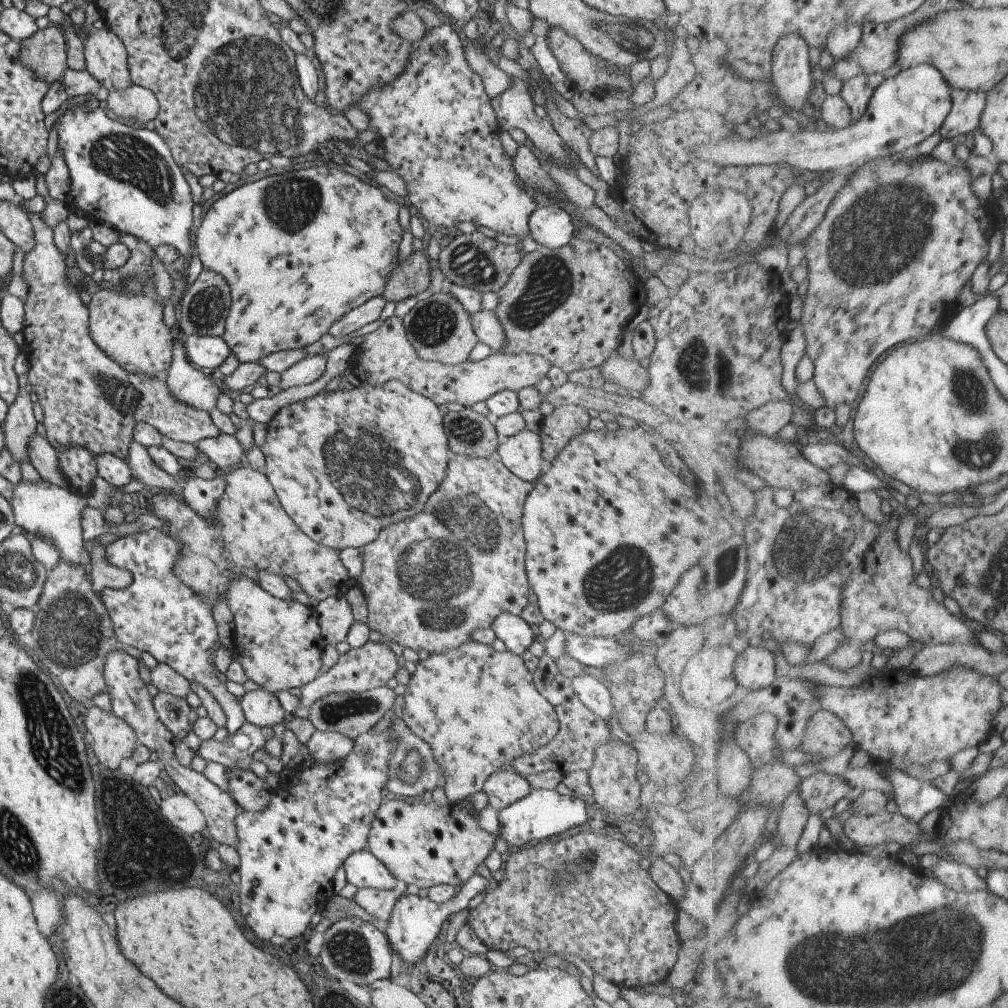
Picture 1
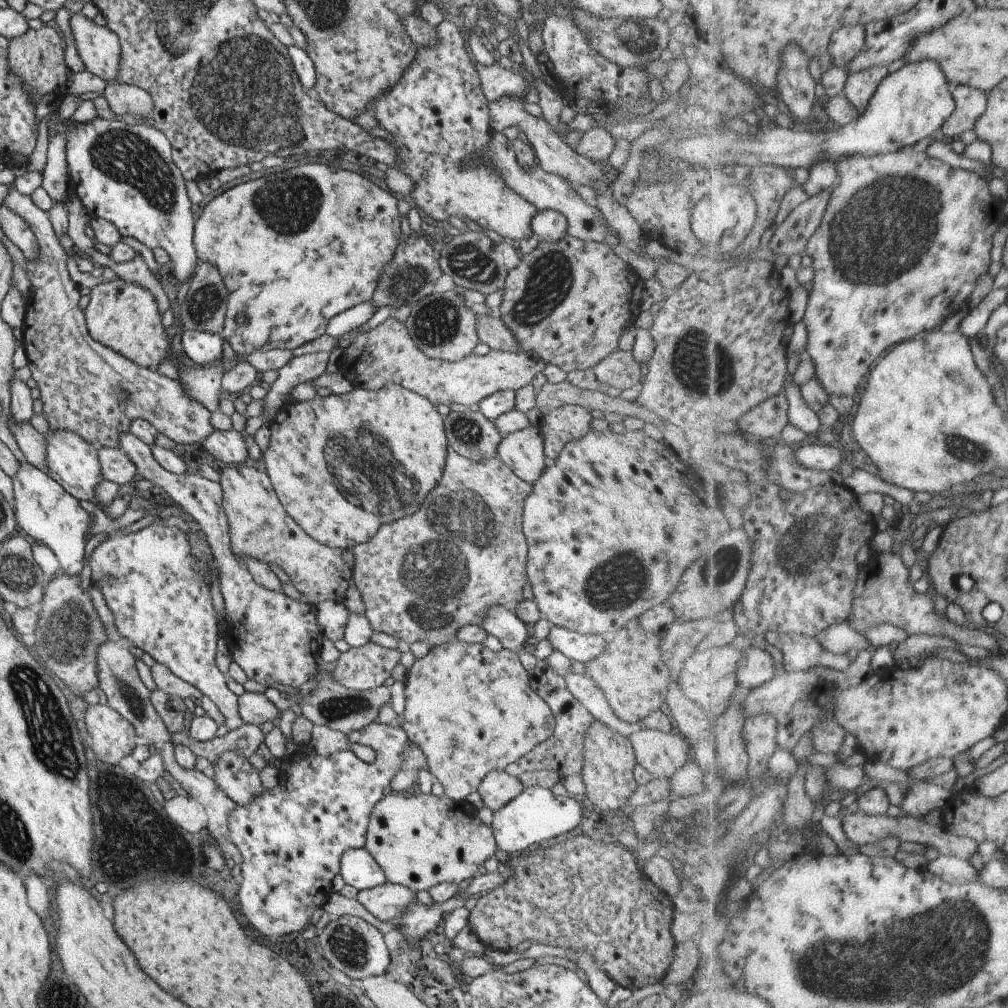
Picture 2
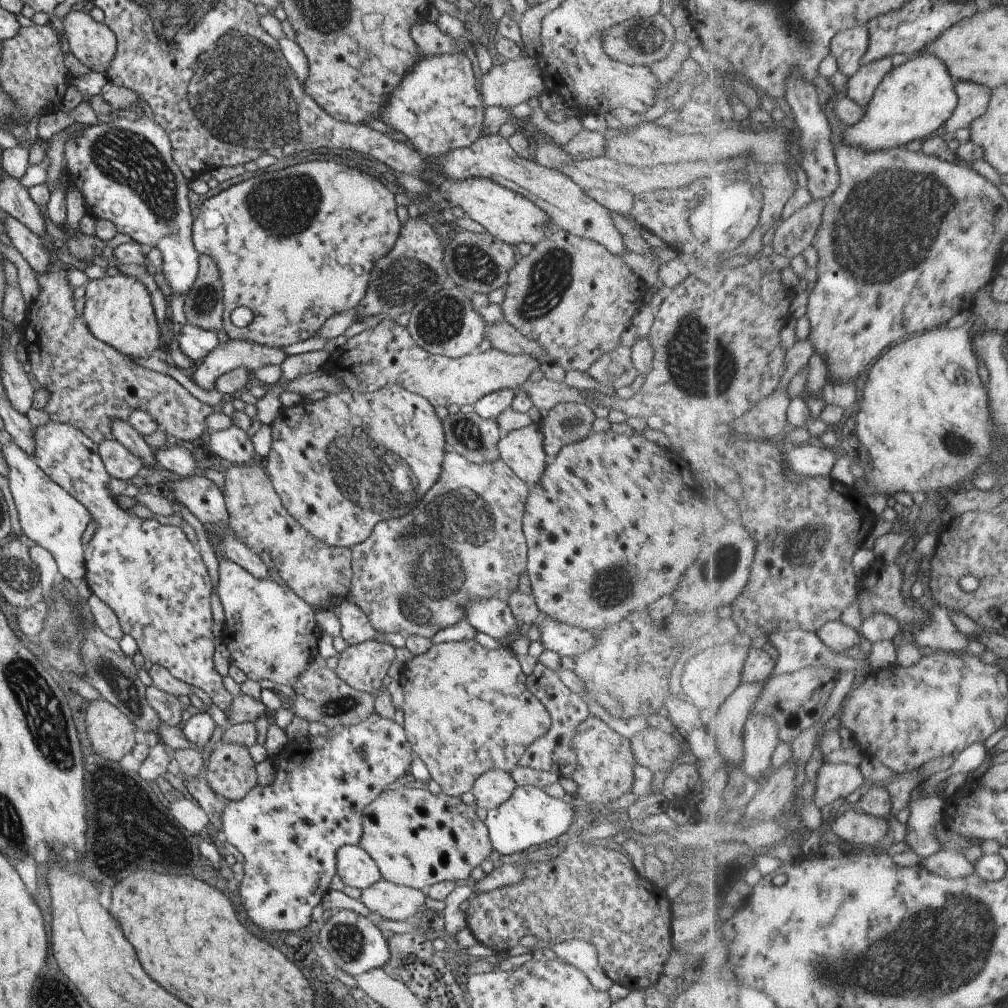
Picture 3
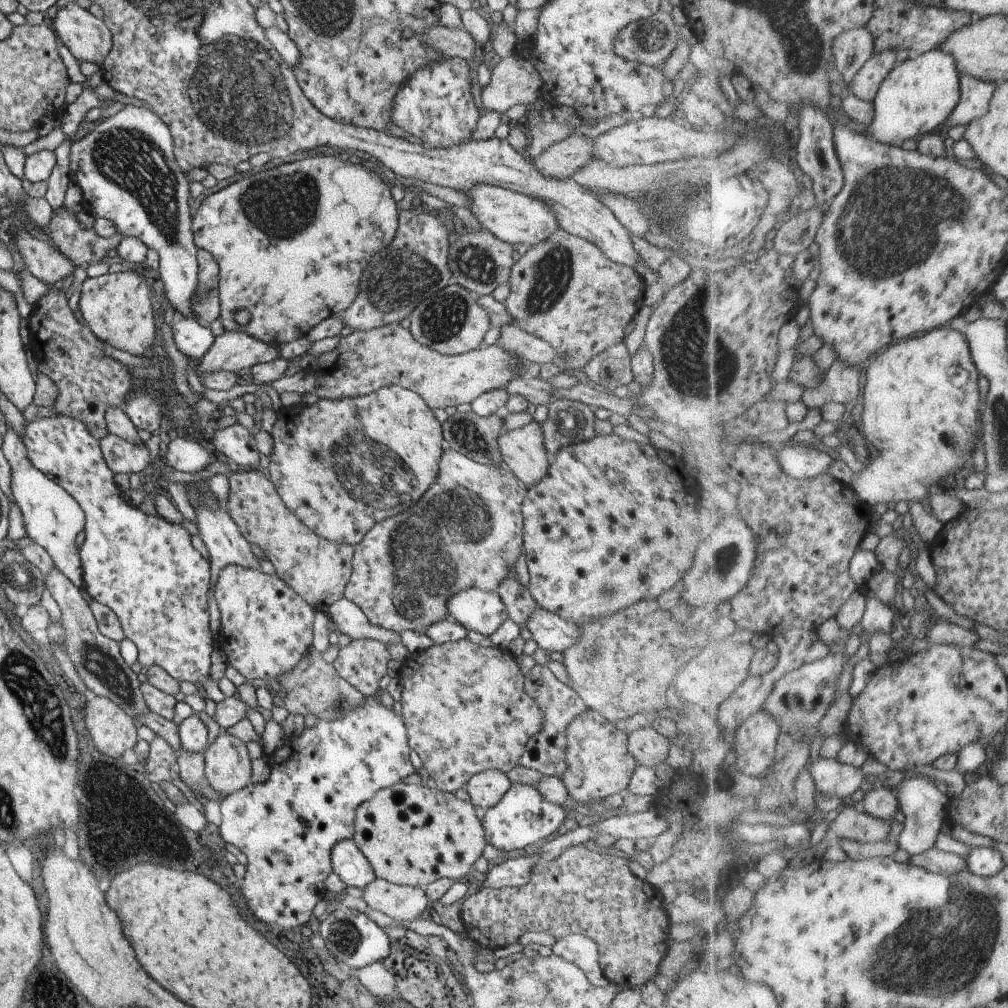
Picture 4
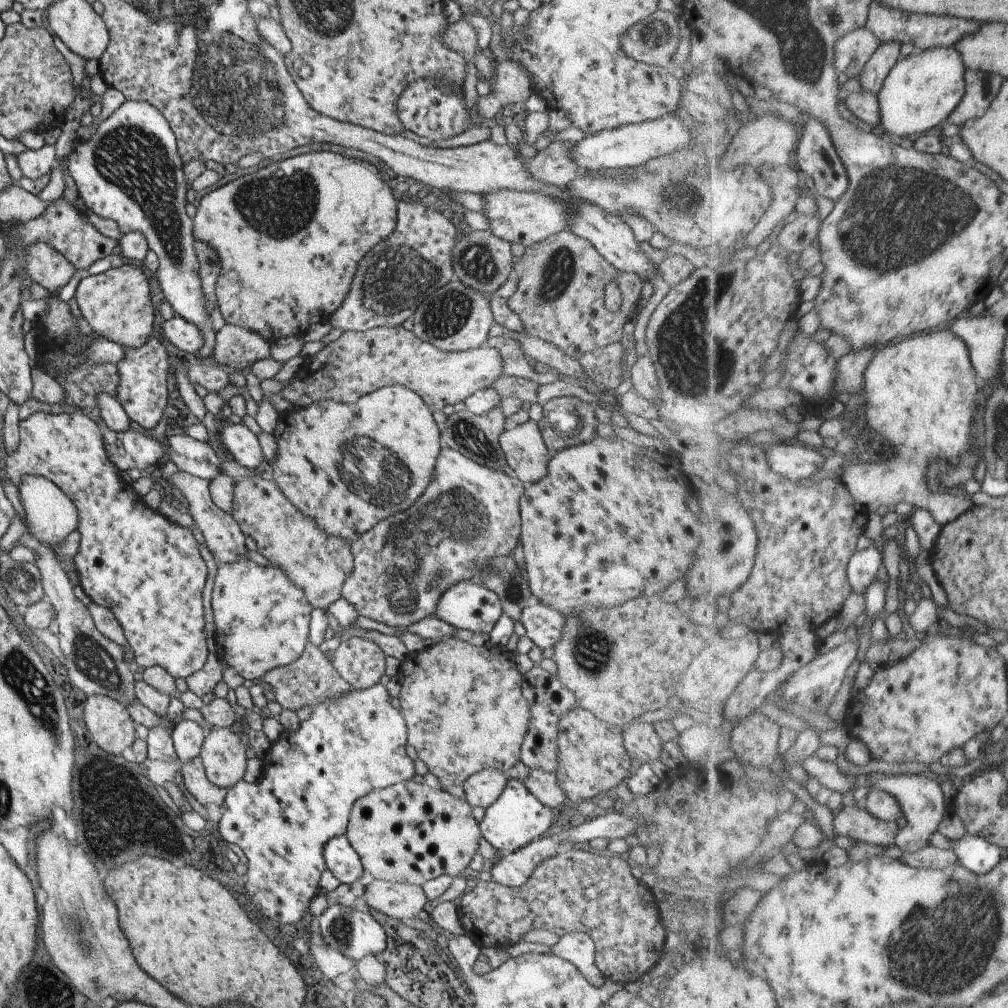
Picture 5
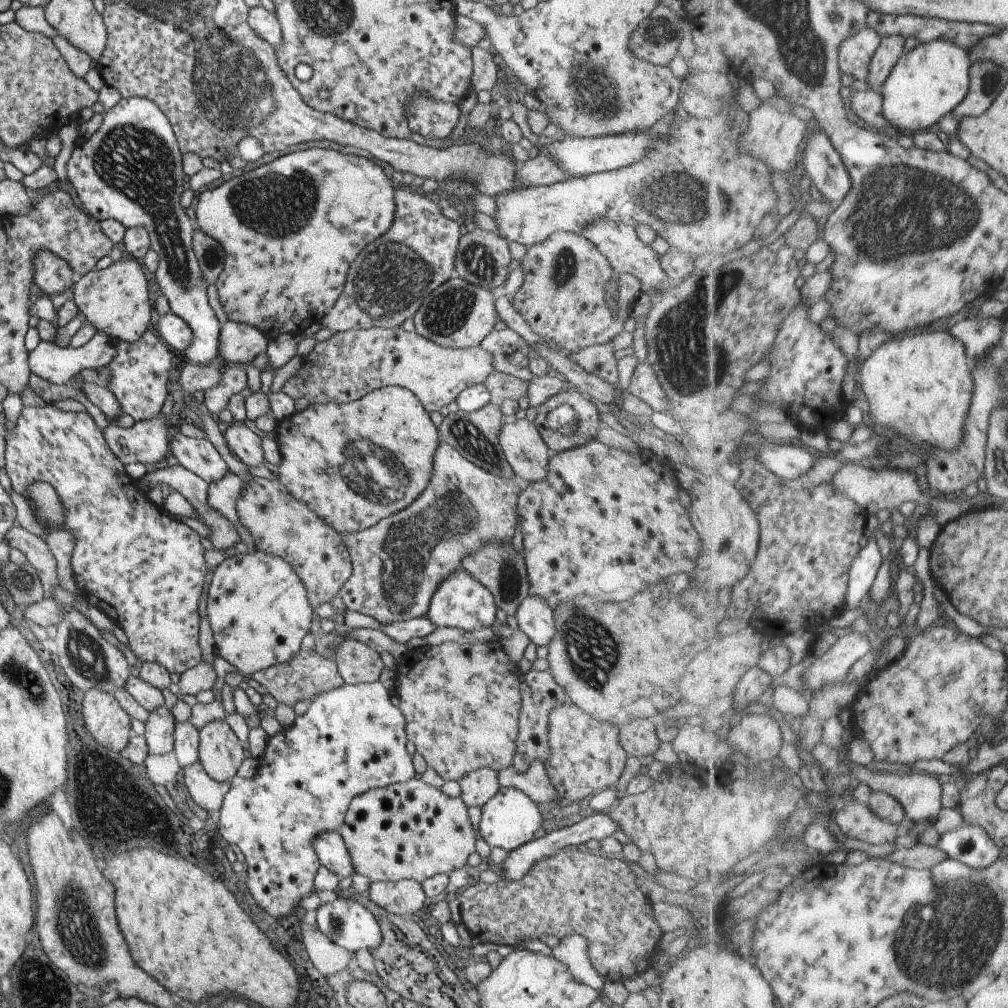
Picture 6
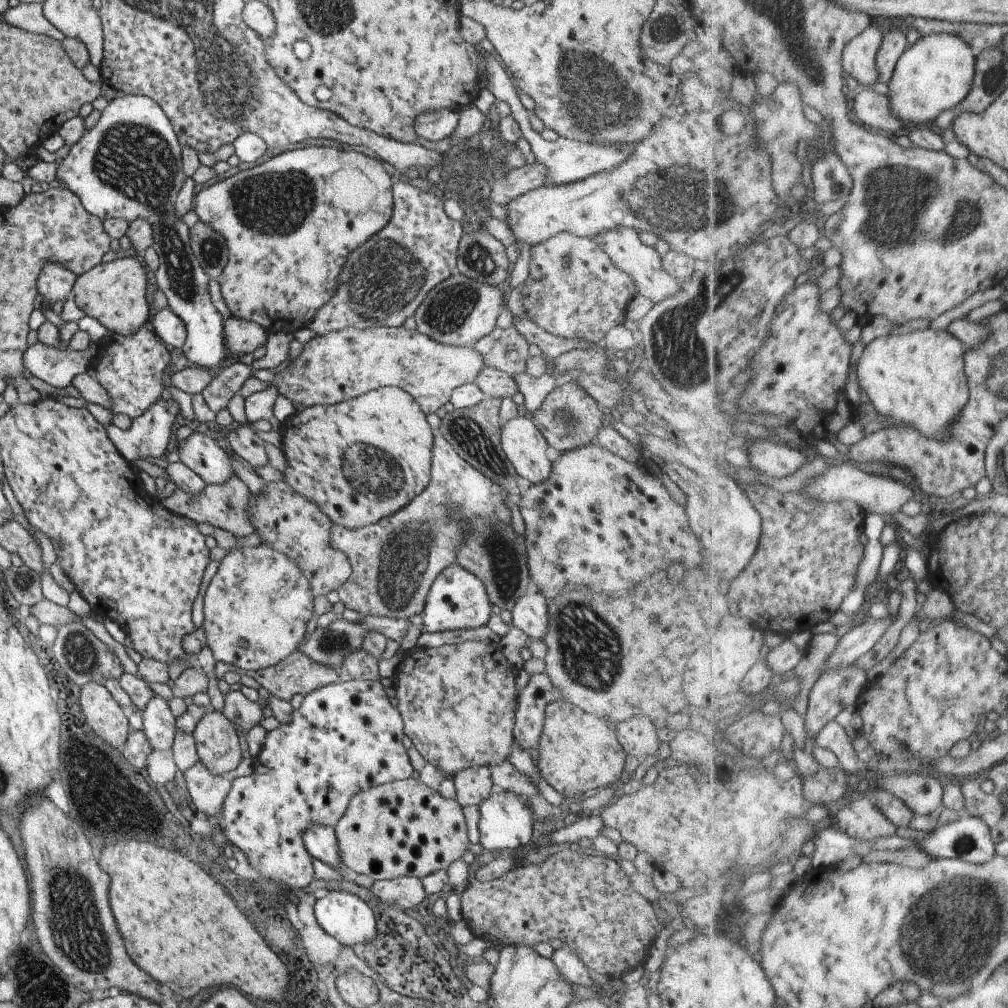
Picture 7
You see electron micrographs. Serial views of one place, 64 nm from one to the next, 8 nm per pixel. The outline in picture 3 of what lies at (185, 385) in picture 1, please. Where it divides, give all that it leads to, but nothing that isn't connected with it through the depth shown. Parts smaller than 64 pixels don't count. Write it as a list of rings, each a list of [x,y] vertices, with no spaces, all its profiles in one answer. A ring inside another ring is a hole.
[[[233,340],[217,344],[191,374],[191,381],[201,390],[214,390],[213,380],[239,366],[253,371],[259,366],[281,365],[286,358],[283,349],[261,346],[247,340]]]

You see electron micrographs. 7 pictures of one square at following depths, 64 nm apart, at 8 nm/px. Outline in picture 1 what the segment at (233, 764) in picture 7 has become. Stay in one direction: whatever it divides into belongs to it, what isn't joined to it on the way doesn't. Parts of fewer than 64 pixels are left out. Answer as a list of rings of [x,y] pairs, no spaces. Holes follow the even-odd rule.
[[[225,767],[224,772],[229,796],[243,811],[259,813],[267,806],[271,790],[249,768],[241,770],[241,768]]]

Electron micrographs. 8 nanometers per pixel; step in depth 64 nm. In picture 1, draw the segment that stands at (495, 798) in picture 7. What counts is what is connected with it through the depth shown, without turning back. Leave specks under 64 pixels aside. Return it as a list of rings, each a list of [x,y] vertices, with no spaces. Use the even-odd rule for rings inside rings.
[[[530,789],[523,798],[515,800],[497,812],[497,834],[508,846],[525,847],[533,840],[543,841],[561,835],[571,828],[582,826],[587,820],[588,801],[581,797],[561,796],[554,789]]]

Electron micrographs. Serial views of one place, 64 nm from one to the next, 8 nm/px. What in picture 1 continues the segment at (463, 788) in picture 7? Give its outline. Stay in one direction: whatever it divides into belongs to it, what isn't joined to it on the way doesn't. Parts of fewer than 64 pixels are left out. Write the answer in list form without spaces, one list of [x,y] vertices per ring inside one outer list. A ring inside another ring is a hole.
[[[505,769],[489,774],[482,787],[482,792],[487,796],[487,804],[495,811],[502,810],[515,800],[523,798],[529,790],[525,777]]]

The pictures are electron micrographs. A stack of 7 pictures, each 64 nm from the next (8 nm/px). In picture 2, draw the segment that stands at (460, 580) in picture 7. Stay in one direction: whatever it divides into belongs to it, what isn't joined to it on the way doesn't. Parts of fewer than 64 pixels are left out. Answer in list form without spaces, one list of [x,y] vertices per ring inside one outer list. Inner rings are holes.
[[[491,606],[480,626],[485,634],[496,638],[502,648],[515,654],[531,641],[530,628],[503,606]]]

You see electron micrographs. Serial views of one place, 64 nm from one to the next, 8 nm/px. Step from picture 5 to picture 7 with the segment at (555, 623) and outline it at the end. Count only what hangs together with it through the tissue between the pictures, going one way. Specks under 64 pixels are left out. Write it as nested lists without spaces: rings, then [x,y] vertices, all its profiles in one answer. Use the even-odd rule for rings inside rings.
[[[530,582],[526,593],[510,610],[511,626],[518,628],[529,639],[542,641],[547,630],[547,602],[545,597]]]

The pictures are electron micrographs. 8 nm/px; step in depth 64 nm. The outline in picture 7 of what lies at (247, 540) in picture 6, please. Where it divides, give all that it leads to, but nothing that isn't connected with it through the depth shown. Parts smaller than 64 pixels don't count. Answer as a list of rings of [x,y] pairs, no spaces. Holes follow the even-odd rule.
[[[233,474],[223,484],[206,484],[204,490],[197,495],[187,495],[176,488],[170,496],[162,499],[160,503],[169,512],[189,519],[194,524],[207,523],[213,528],[227,530],[235,538],[243,538],[243,536],[249,536],[254,532],[246,511],[246,504],[250,496],[245,484]]]

